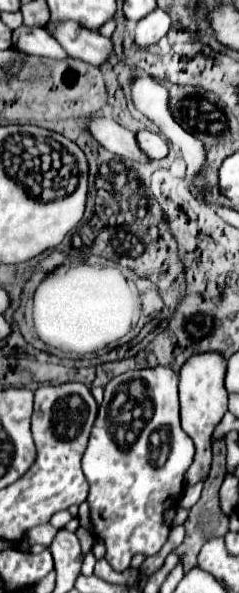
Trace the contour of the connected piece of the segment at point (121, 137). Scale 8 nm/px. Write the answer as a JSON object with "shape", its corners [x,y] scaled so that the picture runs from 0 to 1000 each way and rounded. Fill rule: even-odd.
{"shape":[[[397,197],[364,207],[364,224],[448,255],[464,255],[473,261],[506,265],[506,268],[565,268],[565,272],[623,272],[573,245],[565,224],[506,214],[490,204],[473,201],[439,201],[439,197]]]}

